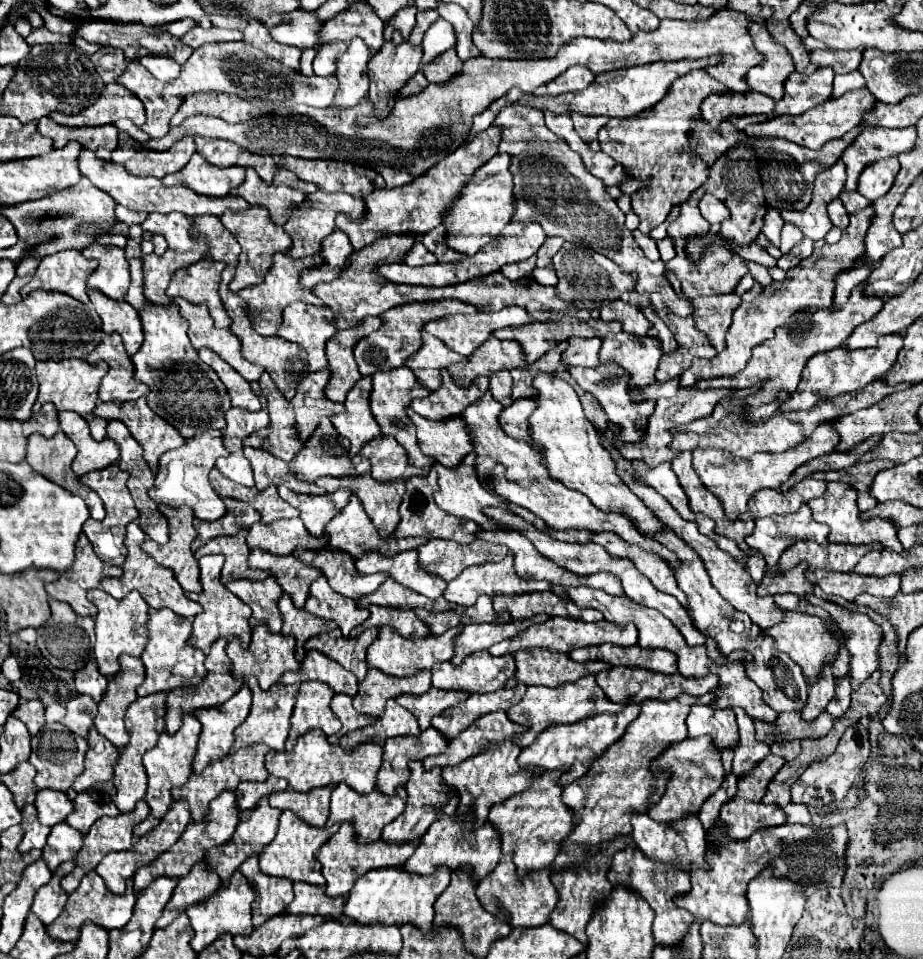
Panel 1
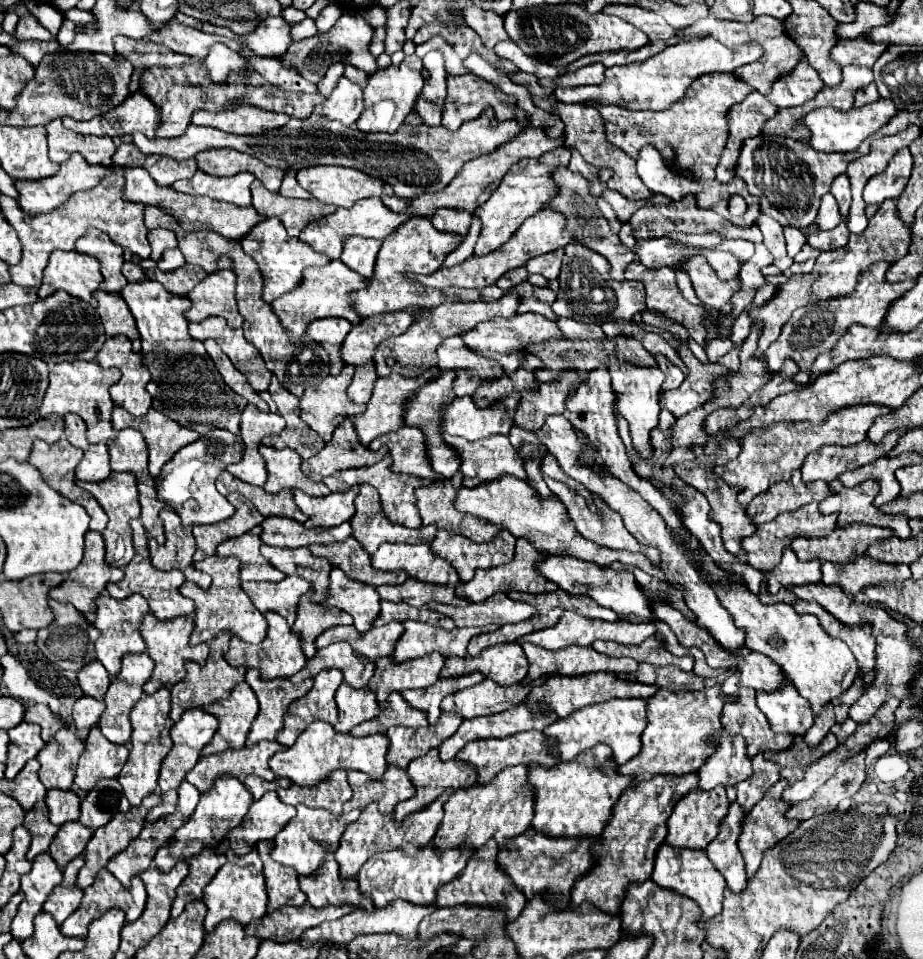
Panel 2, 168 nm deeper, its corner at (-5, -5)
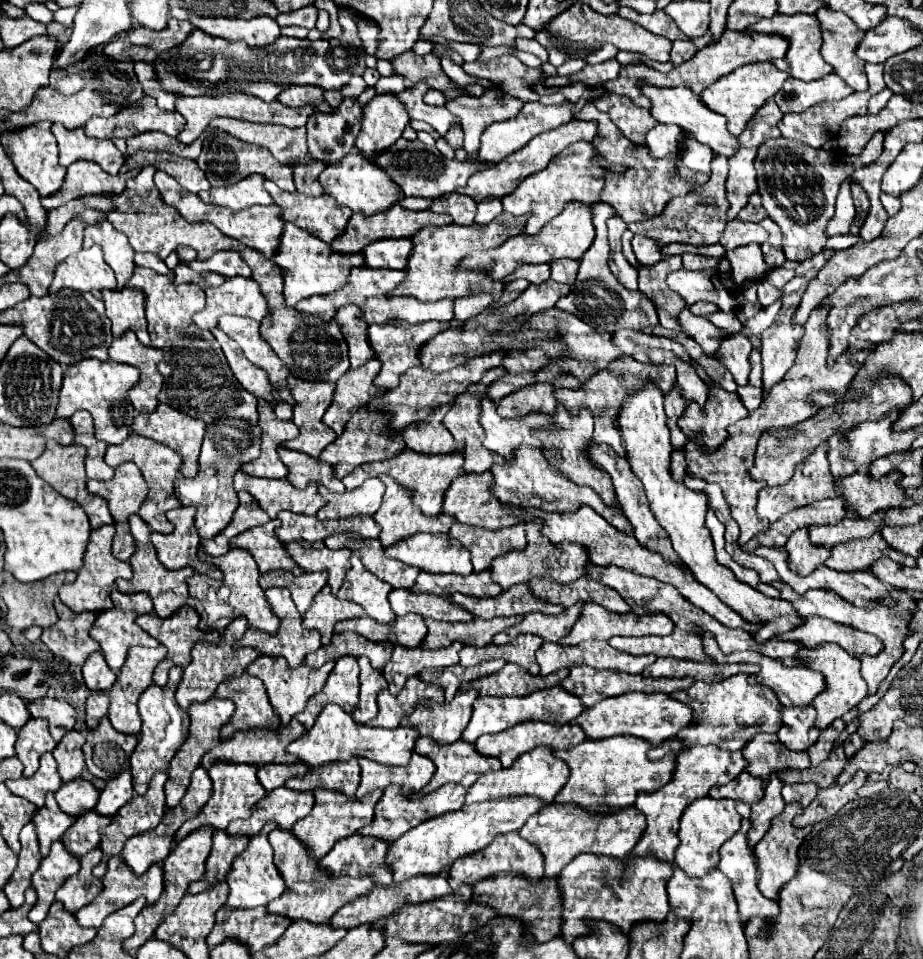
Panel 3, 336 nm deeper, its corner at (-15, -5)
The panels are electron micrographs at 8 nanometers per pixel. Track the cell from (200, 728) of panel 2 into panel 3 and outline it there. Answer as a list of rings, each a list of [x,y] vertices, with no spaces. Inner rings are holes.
[[[211,698],[211,700],[203,702],[203,704],[191,704],[189,706],[189,716],[191,716],[189,736],[187,736],[185,744],[179,748],[179,752],[173,756],[173,760],[169,764],[169,770],[167,770],[167,774],[169,774],[169,780],[165,784],[167,808],[177,808],[181,804],[181,798],[185,796],[191,772],[199,766],[203,754],[207,750],[211,750],[221,740],[221,728],[227,724],[227,720],[233,714],[233,710],[235,710],[235,706],[233,706],[231,700],[217,700],[217,698]]]

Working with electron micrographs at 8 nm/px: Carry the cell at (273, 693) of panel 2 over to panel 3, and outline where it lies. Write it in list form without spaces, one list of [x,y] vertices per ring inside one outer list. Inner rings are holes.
[[[259,656],[259,658],[247,668],[247,672],[249,672],[251,676],[257,676],[257,678],[265,684],[267,694],[269,694],[269,700],[271,700],[271,706],[273,706],[275,714],[281,718],[281,728],[285,728],[295,714],[299,714],[299,712],[305,710],[307,700],[325,686],[325,680],[327,680],[329,672],[333,670],[333,666],[335,666],[335,662],[327,662],[327,664],[323,664],[321,668],[309,668],[309,666],[305,666],[305,664],[301,664],[299,668],[289,668],[283,658]]]

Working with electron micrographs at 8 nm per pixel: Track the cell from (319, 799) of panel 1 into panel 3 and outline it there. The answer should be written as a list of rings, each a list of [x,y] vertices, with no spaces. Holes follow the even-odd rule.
[[[357,760],[323,764],[319,768],[311,768],[303,778],[287,780],[285,786],[297,792],[313,792],[315,788],[327,788],[355,798],[355,790],[359,786],[359,772],[361,770]]]

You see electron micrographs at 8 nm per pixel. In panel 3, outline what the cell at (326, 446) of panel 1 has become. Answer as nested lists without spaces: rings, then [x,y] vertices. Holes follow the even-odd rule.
[[[359,408],[359,410],[351,416],[351,420],[347,422],[345,432],[343,432],[333,444],[329,444],[329,446],[321,452],[319,460],[331,464],[331,466],[335,468],[335,476],[337,476],[337,478],[343,478],[343,476],[347,476],[353,468],[357,468],[357,466],[361,466],[361,464],[365,464],[365,462],[387,460],[387,458],[399,454],[399,452],[405,448],[403,438],[401,438],[401,436],[393,436],[393,434],[383,434],[383,430],[387,430],[387,428],[383,428],[383,426],[385,426],[385,424],[383,424],[383,416],[381,416],[381,414],[373,414],[373,412],[369,412],[367,408]]]

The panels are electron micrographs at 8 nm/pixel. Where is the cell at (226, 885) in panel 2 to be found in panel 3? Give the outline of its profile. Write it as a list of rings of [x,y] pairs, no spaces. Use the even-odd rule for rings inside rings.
[[[265,824],[259,834],[249,838],[247,848],[243,854],[239,854],[233,862],[231,872],[227,874],[227,884],[229,884],[229,898],[227,906],[229,908],[253,908],[253,906],[267,906],[273,898],[279,898],[285,892],[285,884],[281,874],[277,872],[273,864],[273,848],[267,842],[267,834],[275,828],[275,824]]]

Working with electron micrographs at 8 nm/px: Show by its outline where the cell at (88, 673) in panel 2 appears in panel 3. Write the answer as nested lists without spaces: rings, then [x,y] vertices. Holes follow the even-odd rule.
[[[93,652],[83,664],[83,680],[91,692],[107,692],[115,682],[115,672],[107,666],[101,652]]]

